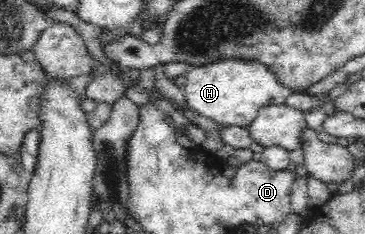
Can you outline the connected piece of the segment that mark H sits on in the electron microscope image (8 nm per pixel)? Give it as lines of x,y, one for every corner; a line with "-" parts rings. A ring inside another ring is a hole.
218,59
212,63
192,67
186,76
182,86
186,105
222,127
248,128
262,108
284,104
294,92
280,85
276,75
255,59

